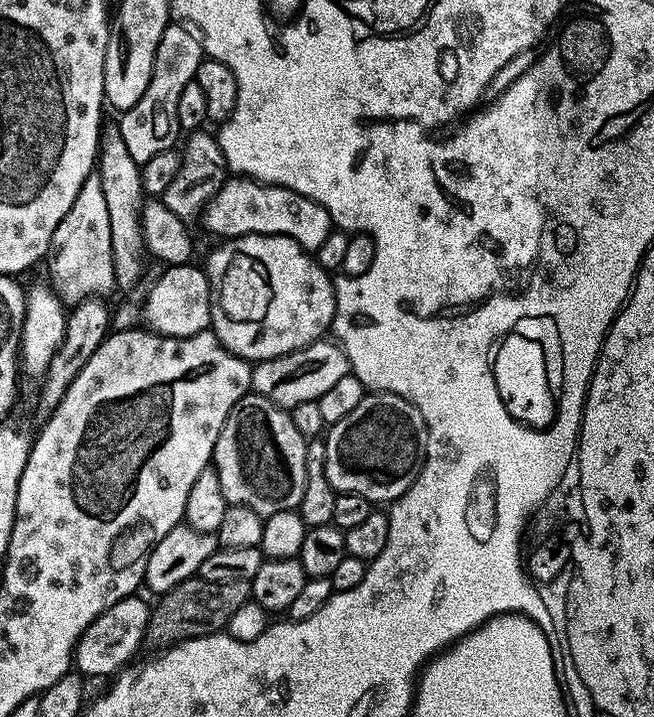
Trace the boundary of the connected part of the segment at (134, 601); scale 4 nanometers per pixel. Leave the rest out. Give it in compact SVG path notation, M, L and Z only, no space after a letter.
M138 594L120 599L114 606L108 607L83 631L73 652L75 669L81 675L106 676L122 667L143 645L145 630L148 629L151 605Z

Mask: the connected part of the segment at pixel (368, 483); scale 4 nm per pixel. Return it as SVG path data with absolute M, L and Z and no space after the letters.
M369 391L342 418L342 422L331 425L323 437L326 446L326 478L330 478L330 486L334 486L336 492L346 494L362 494L362 498L379 502L391 502L400 499L406 490L418 478L418 474L424 469L424 456L428 452L428 431L422 414L406 398L402 398L393 392Z

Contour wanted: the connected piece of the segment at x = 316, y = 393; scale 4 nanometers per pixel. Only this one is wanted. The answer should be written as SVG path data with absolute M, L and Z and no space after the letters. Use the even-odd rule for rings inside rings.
M321 338L302 350L294 350L273 360L253 363L251 391L274 402L274 406L291 410L302 402L318 402L322 394L326 394L326 390L338 383L338 378L346 378L349 374L348 359L340 345L331 339Z

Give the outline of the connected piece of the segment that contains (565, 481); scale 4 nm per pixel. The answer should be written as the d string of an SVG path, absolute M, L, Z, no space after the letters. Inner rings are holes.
M596 344L596 356L592 356L592 368L588 368L588 380L584 380L584 396L580 396L580 416L576 416L576 433L572 436L572 452L568 452L568 464L564 464L564 472L560 472L556 485L543 496L541 504L528 516L528 520L532 520L532 524L536 524L536 528L522 529L518 542L520 568L524 568L524 576L528 576L528 580L532 580L532 588L540 595L540 600L560 600L560 608L556 608L556 604L552 604L552 612L560 612L560 628L564 628L564 632L560 632L560 636L556 636L556 640L560 640L560 644L564 644L564 652L568 652L568 660L556 660L556 644L552 644L552 636L548 636L548 632L544 632L544 624L540 624L540 620L536 620L536 616L532 616L532 612L527 612L524 608L504 608L502 606L495 614L488 612L488 616L484 616L484 620L476 620L476 624L472 624L472 628L464 628L464 632L460 632L460 636L452 636L452 640L448 644L448 647L457 647L464 642L470 642L477 638L478 634L489 624L502 618L519 618L529 621L537 627L542 646L550 652L548 660L551 660L552 678L556 680L556 684L560 680L568 678L568 670L582 668L574 652L574 636L572 633L566 634L566 632L572 632L572 627L569 625L569 607L574 596L574 585L578 579L578 566L575 564L578 542L584 540L588 533L586 509L584 509L584 472L578 470L578 457L582 455L584 449L586 401L592 396L594 377L600 373L603 345ZM532 560L540 560L540 564L532 564ZM556 584L560 584L560 588L556 588Z

